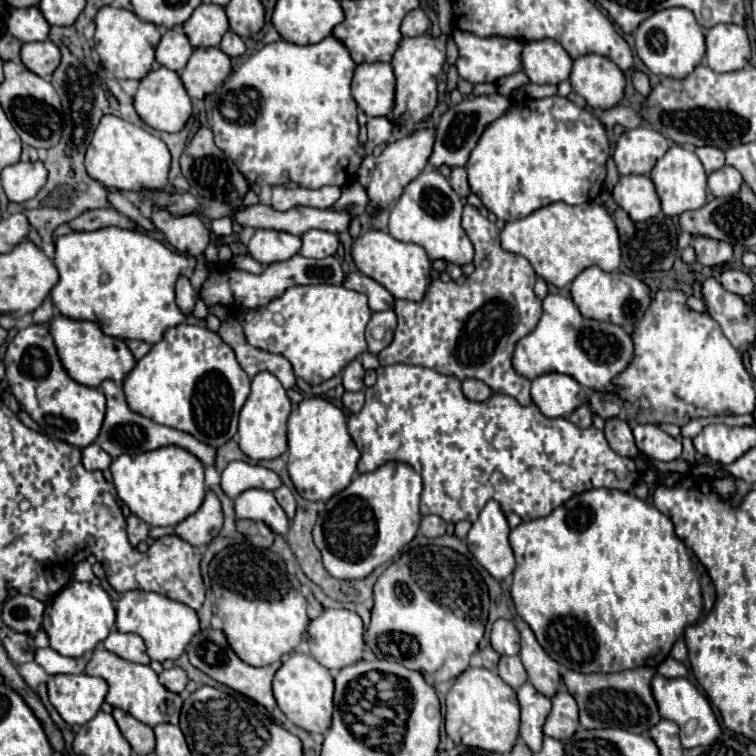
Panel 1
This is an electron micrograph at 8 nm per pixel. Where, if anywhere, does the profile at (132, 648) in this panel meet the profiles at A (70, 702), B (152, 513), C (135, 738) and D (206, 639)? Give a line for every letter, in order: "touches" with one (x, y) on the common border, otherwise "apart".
A: apart
B: apart
C: apart
D: apart

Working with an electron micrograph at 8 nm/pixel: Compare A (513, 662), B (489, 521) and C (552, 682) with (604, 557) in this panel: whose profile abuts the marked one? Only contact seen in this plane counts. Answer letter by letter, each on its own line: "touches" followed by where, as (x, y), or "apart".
A: apart
B: touches (513, 553)
C: touches (541, 645)

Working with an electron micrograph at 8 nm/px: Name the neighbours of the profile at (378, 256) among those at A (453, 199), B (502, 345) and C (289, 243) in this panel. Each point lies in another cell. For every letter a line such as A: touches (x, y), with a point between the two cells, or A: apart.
A: touches (410, 242)
B: touches (423, 296)
C: apart

